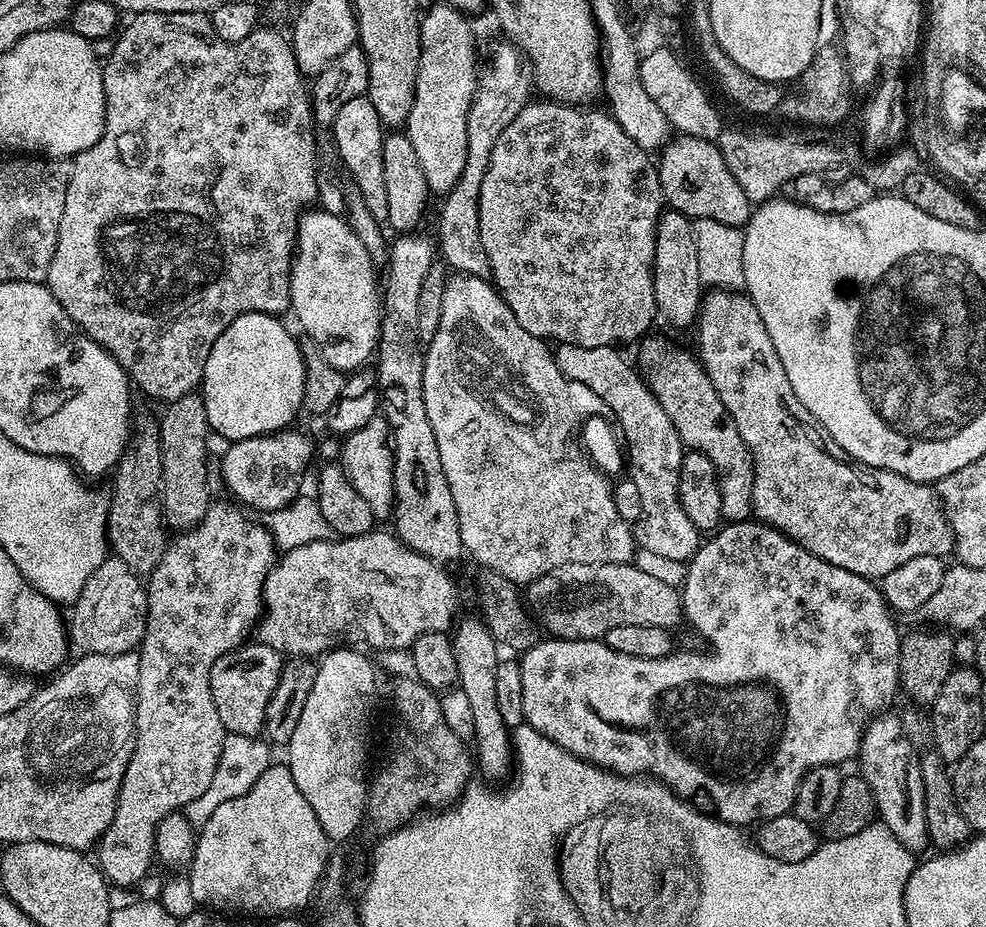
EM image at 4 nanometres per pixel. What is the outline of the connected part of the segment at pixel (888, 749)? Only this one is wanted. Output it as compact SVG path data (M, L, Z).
M890 712L873 717L865 727L858 753L859 775L874 794L877 815L886 827L914 854L929 845L926 828L925 794L923 793L920 755L904 733L899 715Z

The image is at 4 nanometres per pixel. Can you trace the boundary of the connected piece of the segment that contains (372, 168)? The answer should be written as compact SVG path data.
M367 95L350 98L350 102L342 105L338 114L333 118L330 131L332 131L332 140L336 143L336 152L340 155L345 170L352 175L353 182L360 187L358 195L364 200L366 210L377 221L387 221L386 181L382 171L382 142L386 135L386 129L380 123L378 110L374 110Z

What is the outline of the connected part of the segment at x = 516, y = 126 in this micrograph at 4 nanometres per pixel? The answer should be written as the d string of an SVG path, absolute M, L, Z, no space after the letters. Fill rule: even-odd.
M529 102L518 118L514 118L514 122L510 122L510 126L498 134L488 169L482 178L482 190L478 194L478 234L488 259L490 280L506 306L510 306L514 318L518 318L518 326L539 340L556 340L557 345L573 344L583 348L611 347L608 338L602 334L602 312L606 312L606 304L626 304L626 308L630 308L640 322L654 322L658 316L654 302L654 242L660 214L666 208L664 196L660 193L660 173L653 157L642 151L638 142L634 142L634 138L630 138L630 134L626 134L626 130L622 130L622 126L618 126L618 122L607 111L588 112L592 110L584 106L540 103L544 104Z

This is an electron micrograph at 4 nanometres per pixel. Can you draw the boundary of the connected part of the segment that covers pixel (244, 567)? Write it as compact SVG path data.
M209 503L202 522L198 522L192 528L173 535L176 537L173 540L171 537L167 541L158 566L154 568L146 580L148 623L145 626L144 640L138 647L140 674L138 676L138 690L136 691L136 745L132 751L130 762L126 766L126 774L122 778L122 786L118 794L112 824L104 831L100 843L94 849L95 863L104 873L104 879L108 881L109 885L115 887L117 884L120 888L128 888L131 884L138 883L147 874L148 867L151 866L152 862L154 863L155 834L159 823L167 815L187 809L188 804L194 802L194 798L198 798L198 794L205 792L206 786L210 786L211 780L214 779L214 770L218 770L218 758L222 754L226 733L222 726L222 718L218 718L218 709L214 706L214 694L210 694L210 670L214 666L214 662L218 662L218 658L222 658L222 654L233 652L253 635L264 608L264 583L278 559L276 543L272 541L272 535L268 533L267 527L263 523L255 524L247 516L249 513L243 507L237 506L235 503L232 504Z

